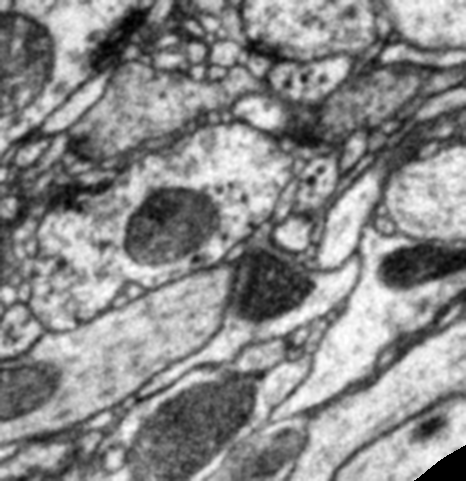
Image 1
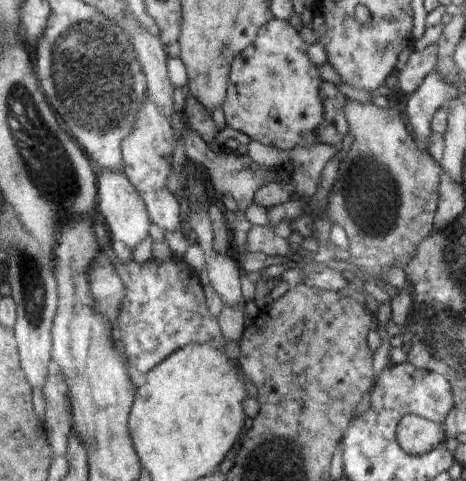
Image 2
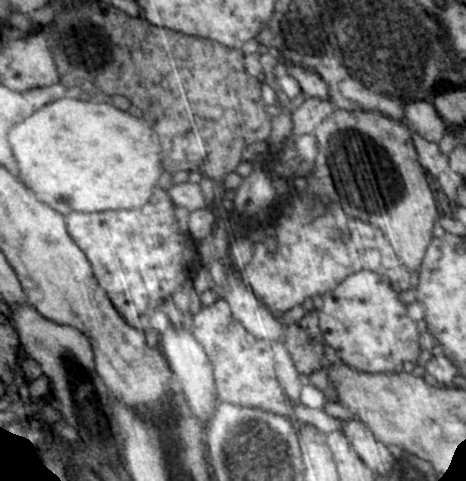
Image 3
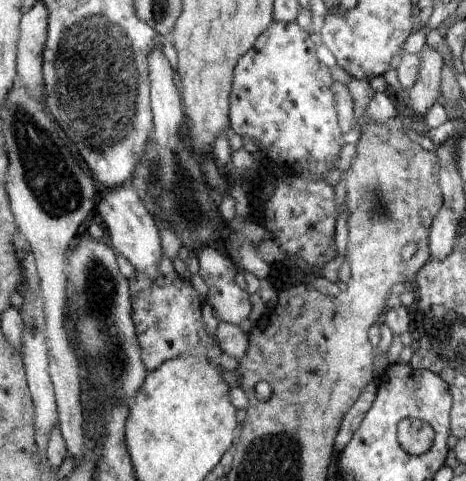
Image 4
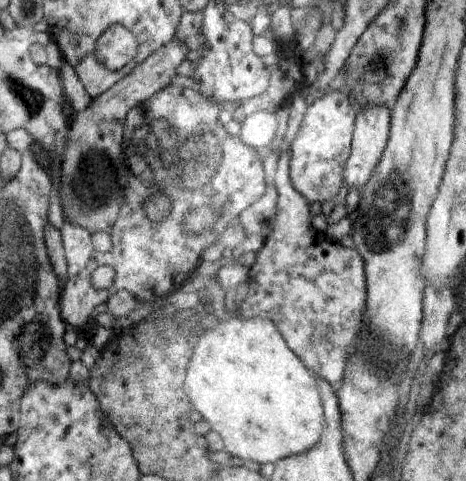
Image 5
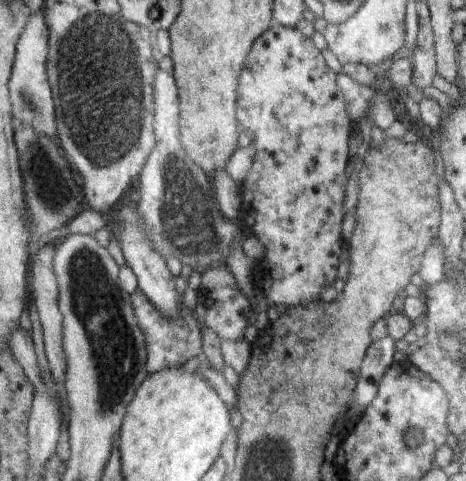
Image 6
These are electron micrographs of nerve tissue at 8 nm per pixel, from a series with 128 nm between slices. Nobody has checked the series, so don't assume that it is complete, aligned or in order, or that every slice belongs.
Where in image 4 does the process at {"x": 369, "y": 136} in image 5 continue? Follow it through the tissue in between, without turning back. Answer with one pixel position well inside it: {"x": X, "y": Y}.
{"x": 131, "y": 231}

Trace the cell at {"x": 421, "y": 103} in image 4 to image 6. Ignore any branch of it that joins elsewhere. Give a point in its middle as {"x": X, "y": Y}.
{"x": 424, "y": 58}

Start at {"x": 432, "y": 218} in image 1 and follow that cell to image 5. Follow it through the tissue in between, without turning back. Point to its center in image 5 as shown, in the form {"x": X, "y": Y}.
{"x": 255, "y": 395}

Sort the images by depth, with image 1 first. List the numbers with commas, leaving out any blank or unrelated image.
1, 6, 4, 2, 3, 5

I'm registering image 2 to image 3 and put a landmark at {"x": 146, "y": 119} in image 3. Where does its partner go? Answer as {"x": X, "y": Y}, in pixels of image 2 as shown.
{"x": 264, "y": 386}

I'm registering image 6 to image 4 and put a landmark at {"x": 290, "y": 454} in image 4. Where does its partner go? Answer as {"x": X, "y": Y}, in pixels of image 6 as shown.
{"x": 290, "y": 454}

